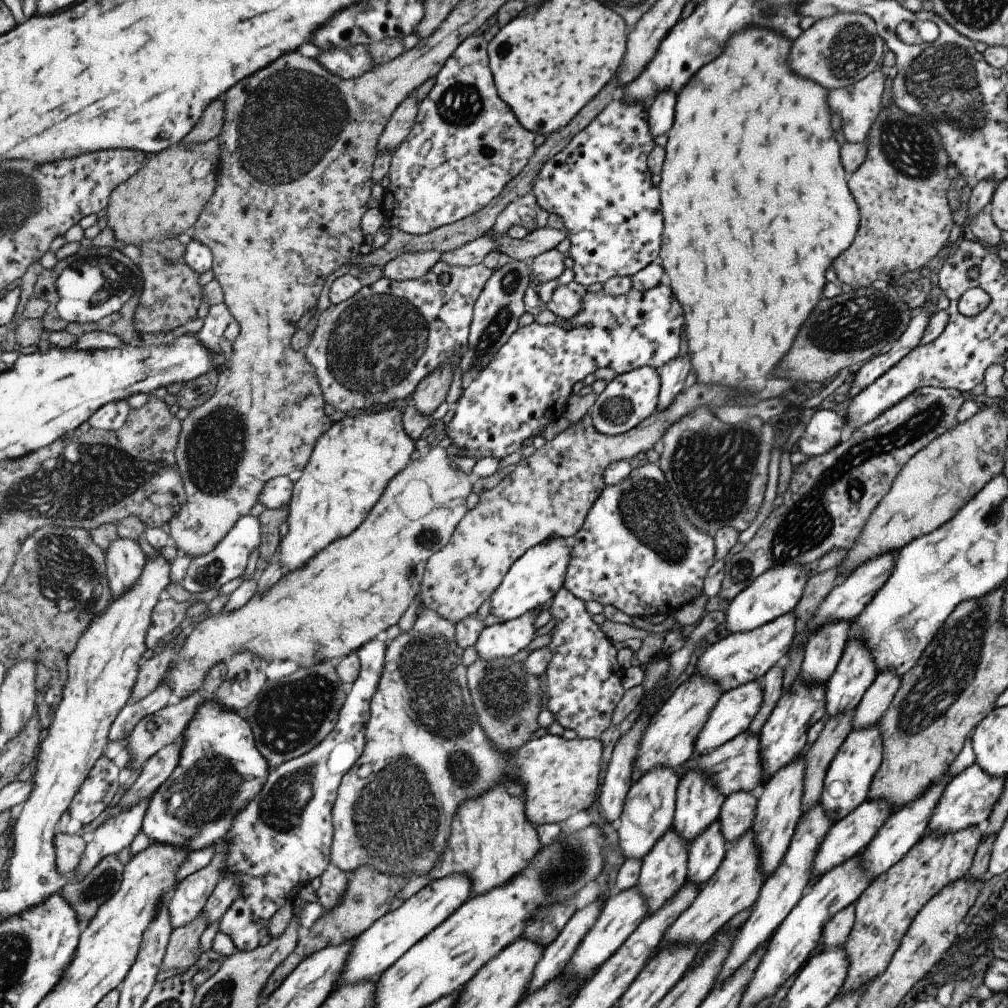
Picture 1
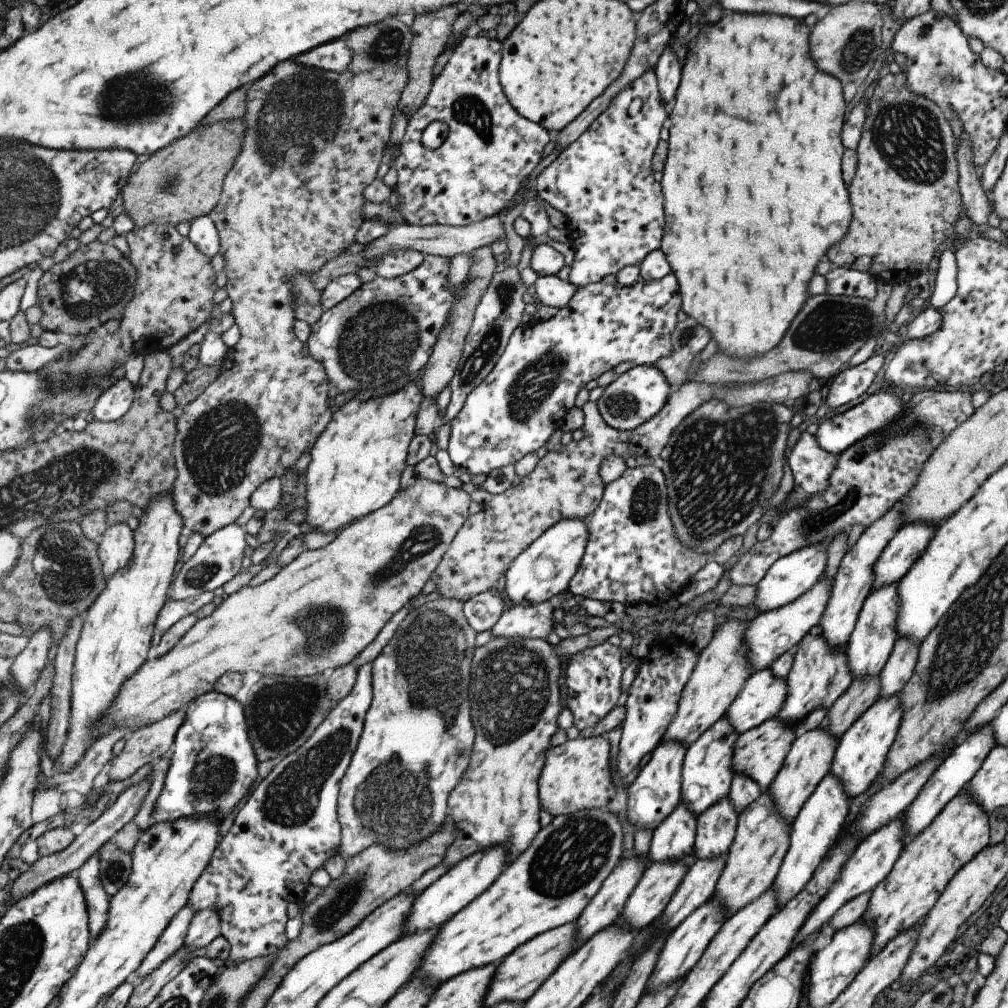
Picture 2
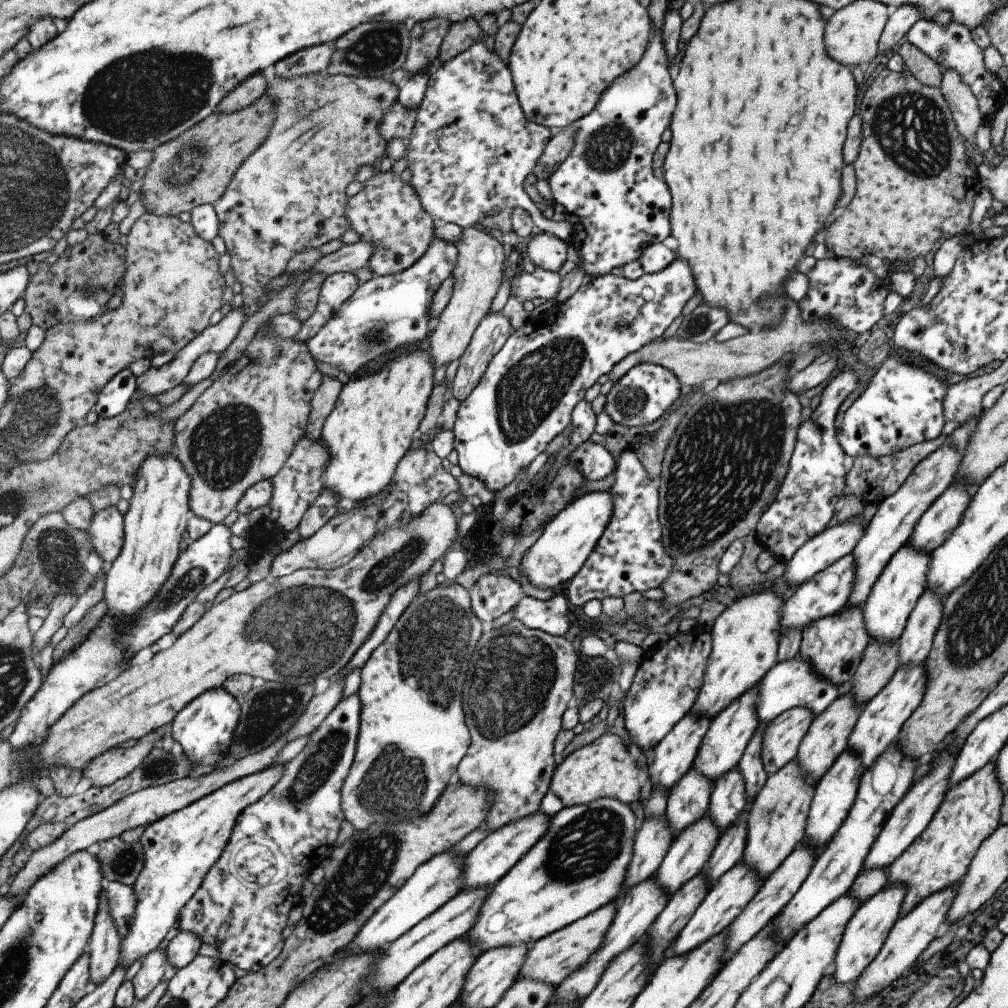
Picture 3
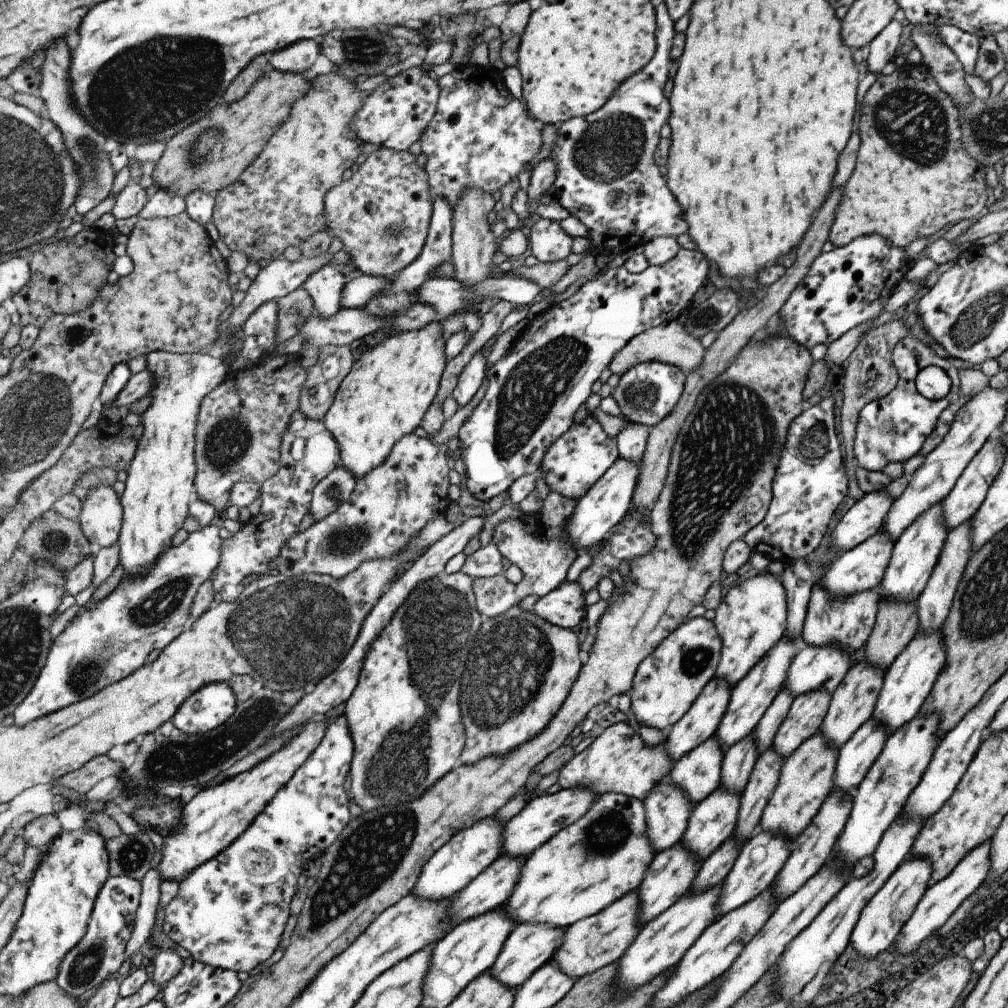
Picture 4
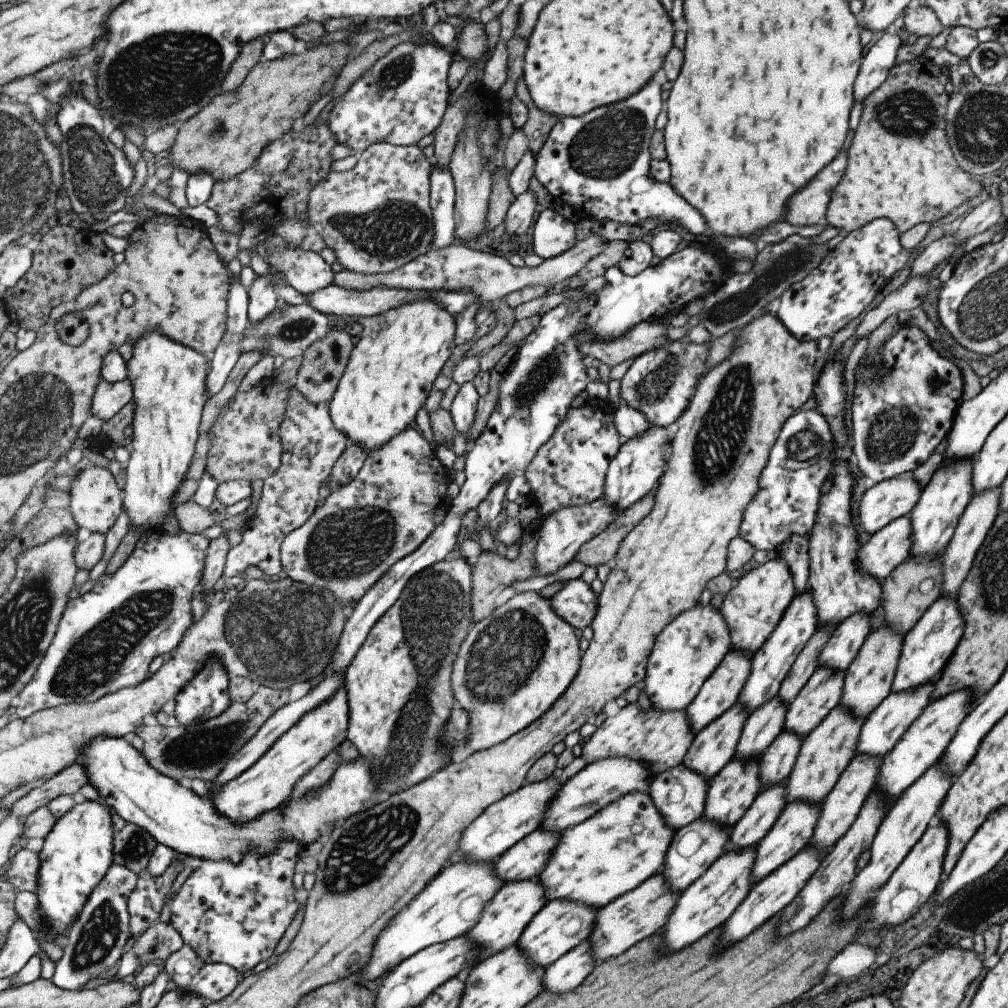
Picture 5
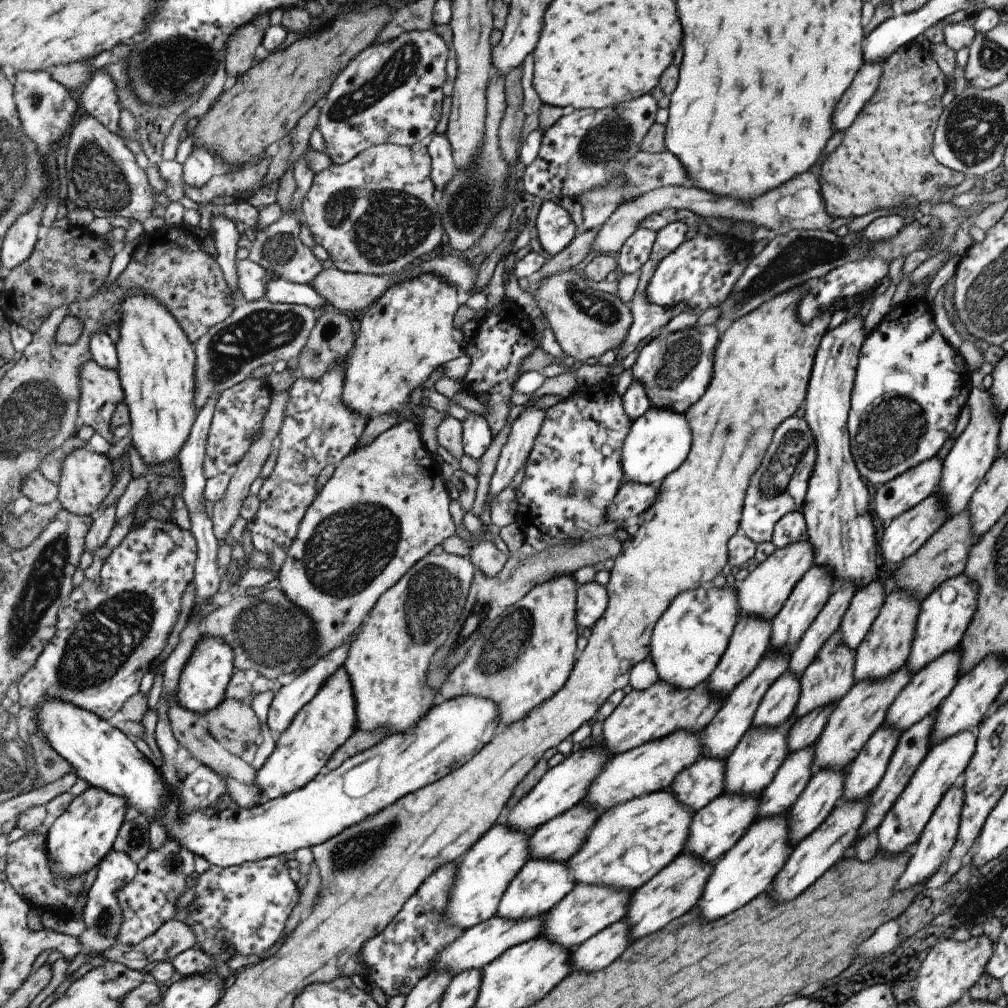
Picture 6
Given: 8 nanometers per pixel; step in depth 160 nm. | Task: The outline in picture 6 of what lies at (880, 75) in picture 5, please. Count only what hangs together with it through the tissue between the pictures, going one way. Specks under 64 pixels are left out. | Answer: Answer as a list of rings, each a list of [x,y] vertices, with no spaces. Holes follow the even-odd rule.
[[[865,63],[859,67],[857,74],[835,104],[831,113],[831,126],[835,132],[844,131],[855,120],[857,113],[876,89],[881,63]]]

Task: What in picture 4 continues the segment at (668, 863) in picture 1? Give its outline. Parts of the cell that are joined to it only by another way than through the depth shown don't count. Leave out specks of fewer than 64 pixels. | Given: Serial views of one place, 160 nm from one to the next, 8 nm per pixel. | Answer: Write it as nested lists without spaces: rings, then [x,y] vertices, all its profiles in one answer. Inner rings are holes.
[[[711,735],[670,768],[666,780],[678,786],[693,804],[720,785],[720,766],[725,749]]]

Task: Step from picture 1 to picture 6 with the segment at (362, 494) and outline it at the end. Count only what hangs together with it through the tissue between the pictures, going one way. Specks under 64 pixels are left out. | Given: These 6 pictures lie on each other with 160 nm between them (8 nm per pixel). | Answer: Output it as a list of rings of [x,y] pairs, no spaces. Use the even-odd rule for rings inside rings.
[[[419,273],[400,283],[393,283],[364,314],[359,335],[347,358],[344,401],[371,419],[388,412],[399,416],[405,412],[409,392],[425,382],[425,378],[443,362],[464,358],[465,343],[461,332],[453,330],[453,314],[457,310],[456,288],[435,273]]]

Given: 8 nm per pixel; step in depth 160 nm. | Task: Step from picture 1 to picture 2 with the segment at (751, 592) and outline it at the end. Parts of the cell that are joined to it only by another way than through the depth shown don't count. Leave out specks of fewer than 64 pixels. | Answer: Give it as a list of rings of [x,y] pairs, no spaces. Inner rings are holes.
[[[827,544],[807,545],[778,558],[755,585],[756,595],[752,604],[760,613],[788,605],[800,594],[809,590],[824,574],[827,556]]]

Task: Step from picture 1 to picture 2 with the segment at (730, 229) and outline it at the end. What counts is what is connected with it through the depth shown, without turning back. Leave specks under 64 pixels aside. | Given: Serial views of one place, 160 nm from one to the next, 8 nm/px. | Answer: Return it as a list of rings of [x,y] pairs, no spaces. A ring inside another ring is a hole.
[[[725,14],[715,24],[699,26],[699,32],[688,44],[689,54],[680,68],[679,86],[669,107],[666,124],[669,126],[668,149],[662,168],[660,185],[664,208],[664,231],[660,240],[661,252],[665,255],[670,271],[677,276],[681,297],[681,310],[694,318],[717,342],[717,350],[726,355],[747,359],[753,355],[766,353],[784,335],[805,300],[807,282],[813,274],[815,264],[825,257],[825,250],[839,242],[847,230],[851,209],[847,200],[847,190],[841,180],[839,160],[843,154],[841,146],[841,124],[845,114],[845,100],[841,94],[841,84],[837,78],[819,72],[809,56],[807,38],[809,28],[791,16],[777,14]]]

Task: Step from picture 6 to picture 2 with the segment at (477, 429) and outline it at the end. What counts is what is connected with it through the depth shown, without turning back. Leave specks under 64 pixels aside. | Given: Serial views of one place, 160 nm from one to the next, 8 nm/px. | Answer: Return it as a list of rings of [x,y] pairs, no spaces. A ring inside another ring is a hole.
[[[506,268],[502,272],[492,276],[489,286],[481,295],[477,303],[471,326],[464,338],[464,347],[458,360],[454,375],[448,382],[450,399],[446,406],[446,414],[441,423],[449,422],[461,408],[465,397],[489,374],[499,355],[503,352],[508,338],[513,330],[520,325],[521,312],[523,312],[523,300],[521,295],[527,289],[519,279],[519,273],[513,268]]]

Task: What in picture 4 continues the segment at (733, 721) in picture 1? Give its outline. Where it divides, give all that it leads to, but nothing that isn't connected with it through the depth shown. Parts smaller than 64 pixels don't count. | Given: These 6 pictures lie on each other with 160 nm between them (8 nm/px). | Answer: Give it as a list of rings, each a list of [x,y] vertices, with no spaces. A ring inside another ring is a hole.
[[[837,645],[801,646],[791,661],[782,688],[785,687],[793,696],[813,689],[825,689],[831,693],[845,676],[849,665],[850,654]]]

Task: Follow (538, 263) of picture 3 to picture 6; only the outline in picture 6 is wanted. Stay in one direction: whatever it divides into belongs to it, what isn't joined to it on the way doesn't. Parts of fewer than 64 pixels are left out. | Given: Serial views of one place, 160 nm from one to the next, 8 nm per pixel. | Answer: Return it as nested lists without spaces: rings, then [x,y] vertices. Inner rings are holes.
[[[543,201],[536,216],[536,231],[547,254],[557,254],[575,236],[575,223],[569,213],[554,201]]]

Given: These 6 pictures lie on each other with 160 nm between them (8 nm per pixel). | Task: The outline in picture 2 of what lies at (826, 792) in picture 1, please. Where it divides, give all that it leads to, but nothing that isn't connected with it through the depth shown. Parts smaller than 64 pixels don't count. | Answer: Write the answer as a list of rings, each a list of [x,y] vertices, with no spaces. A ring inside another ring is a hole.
[[[899,693],[886,697],[876,697],[873,704],[865,712],[862,712],[861,716],[858,716],[857,720],[854,720],[853,724],[838,738],[838,745],[830,764],[829,773],[835,775],[842,782],[847,798],[851,799],[853,796],[861,794],[872,784],[873,779],[879,778],[885,762],[885,755],[893,742],[894,734],[899,728],[901,717],[902,706]]]

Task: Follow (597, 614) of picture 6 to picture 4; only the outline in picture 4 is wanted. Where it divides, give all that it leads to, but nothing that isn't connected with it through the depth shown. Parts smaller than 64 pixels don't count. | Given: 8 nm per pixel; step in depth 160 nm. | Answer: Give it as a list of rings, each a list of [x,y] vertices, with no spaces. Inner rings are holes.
[[[563,581],[557,588],[539,597],[532,611],[561,628],[573,628],[585,620],[585,592],[577,581]]]

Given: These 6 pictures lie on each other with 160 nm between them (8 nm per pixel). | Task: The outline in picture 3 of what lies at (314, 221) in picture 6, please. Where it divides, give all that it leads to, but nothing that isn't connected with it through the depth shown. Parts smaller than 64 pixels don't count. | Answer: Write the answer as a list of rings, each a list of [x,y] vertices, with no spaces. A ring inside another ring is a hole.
[[[375,170],[371,178],[364,182],[364,187],[348,198],[346,212],[351,229],[360,236],[360,241],[374,246],[368,266],[377,275],[395,275],[404,271],[425,252],[433,237],[431,216],[422,207],[417,192],[390,170]]]

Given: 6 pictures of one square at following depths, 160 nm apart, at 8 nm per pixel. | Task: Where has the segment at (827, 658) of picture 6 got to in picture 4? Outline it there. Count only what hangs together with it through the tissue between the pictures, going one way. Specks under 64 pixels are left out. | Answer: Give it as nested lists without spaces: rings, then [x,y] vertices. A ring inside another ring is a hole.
[[[813,689],[799,693],[772,738],[774,751],[785,758],[806,738],[819,730],[830,703],[830,692]]]

